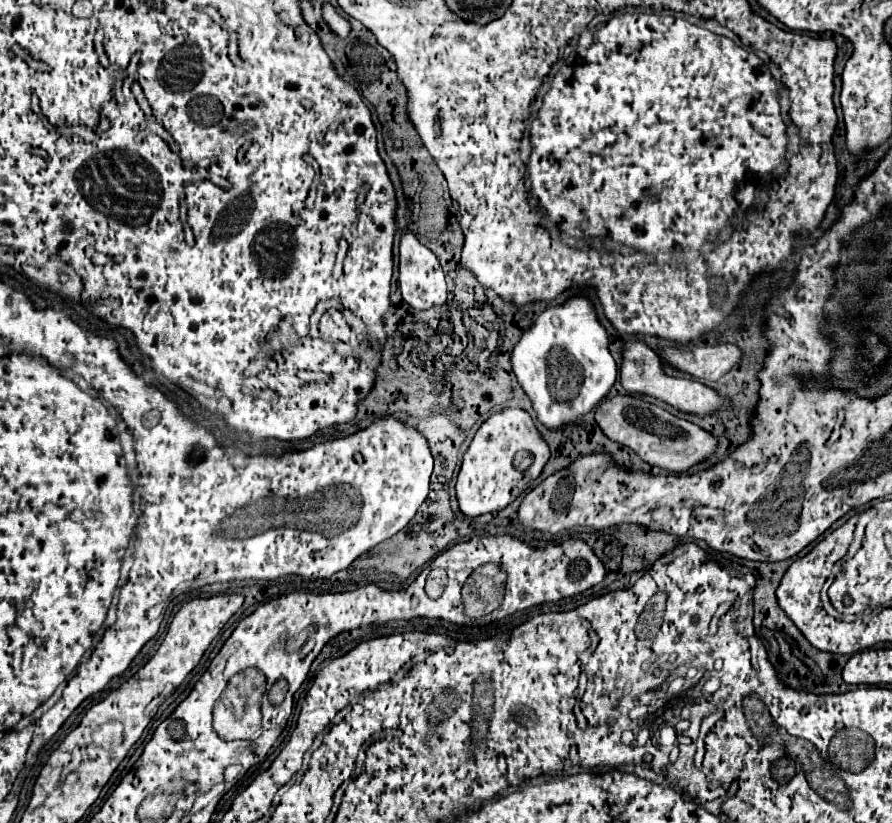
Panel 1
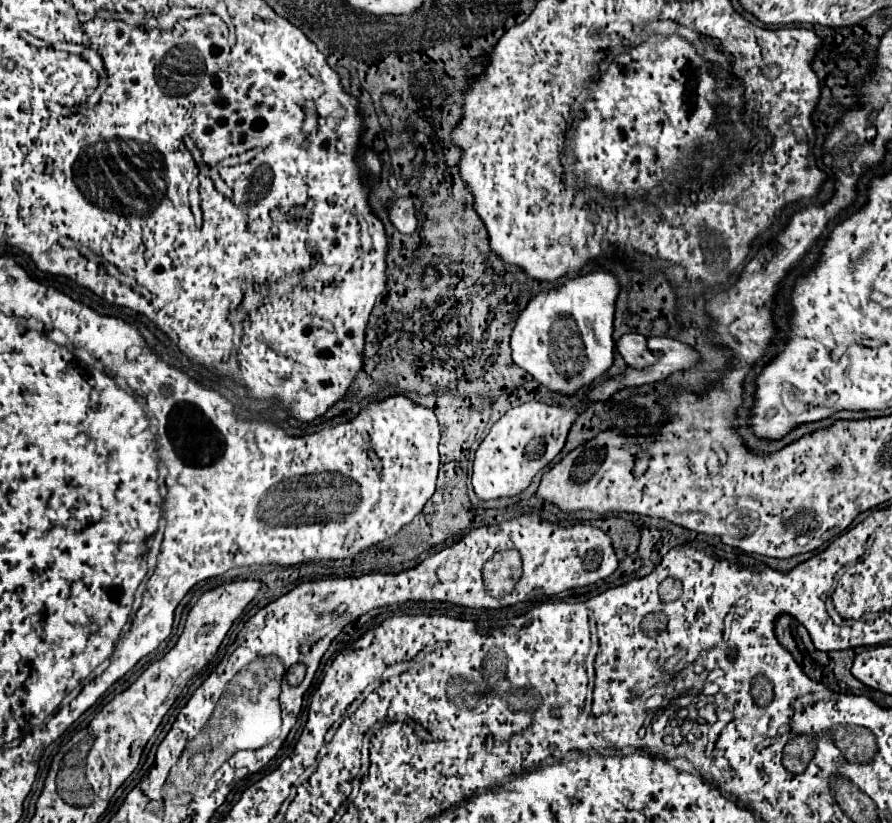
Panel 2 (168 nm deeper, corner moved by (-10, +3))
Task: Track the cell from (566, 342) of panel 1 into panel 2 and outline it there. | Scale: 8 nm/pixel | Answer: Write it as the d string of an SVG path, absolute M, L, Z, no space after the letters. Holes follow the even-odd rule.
M592 270L566 284L534 296L516 320L512 360L542 386L562 396L592 386L614 364L614 302L618 280L606 270Z

